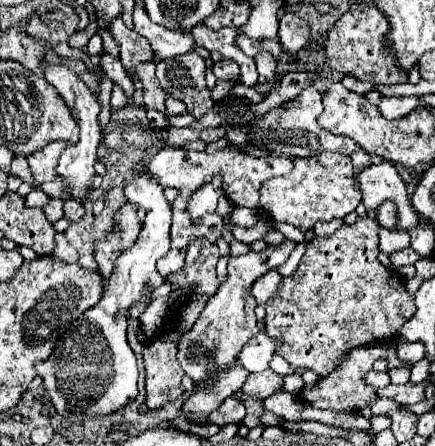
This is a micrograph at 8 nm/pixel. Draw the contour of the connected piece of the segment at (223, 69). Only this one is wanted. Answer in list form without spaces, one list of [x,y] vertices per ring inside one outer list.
[[[221,59],[213,65],[213,73],[217,79],[233,79],[239,77],[239,65],[231,59]]]

